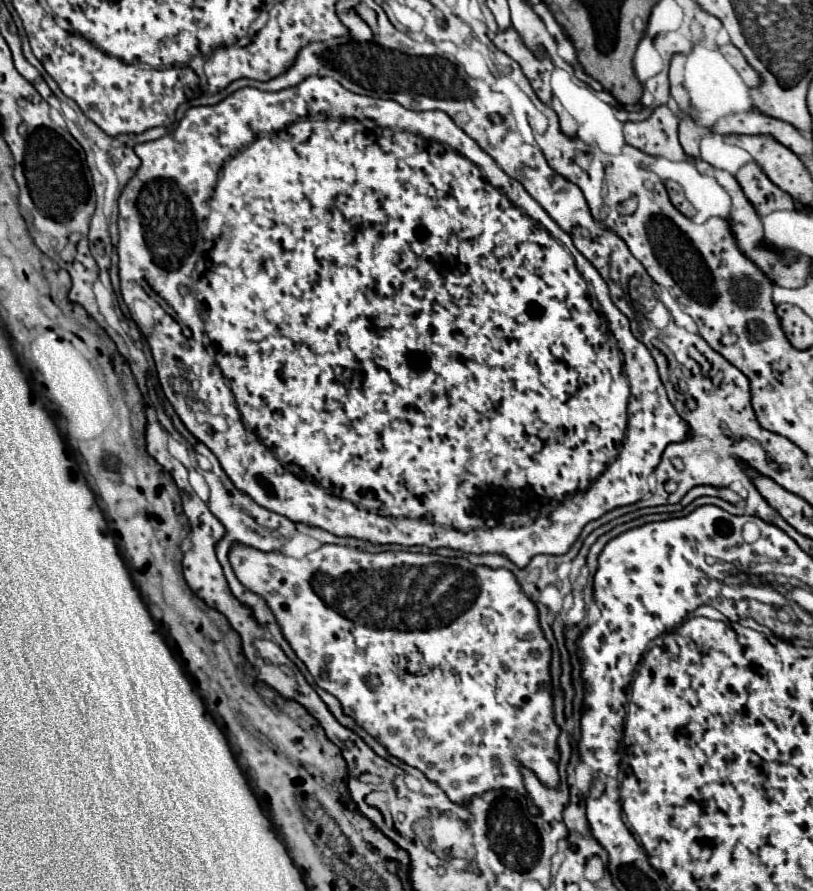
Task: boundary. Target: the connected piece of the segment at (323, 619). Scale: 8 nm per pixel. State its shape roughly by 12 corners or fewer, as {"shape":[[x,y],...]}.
{"shape":[[234,545],[316,685],[454,803],[558,785],[508,569]]}

